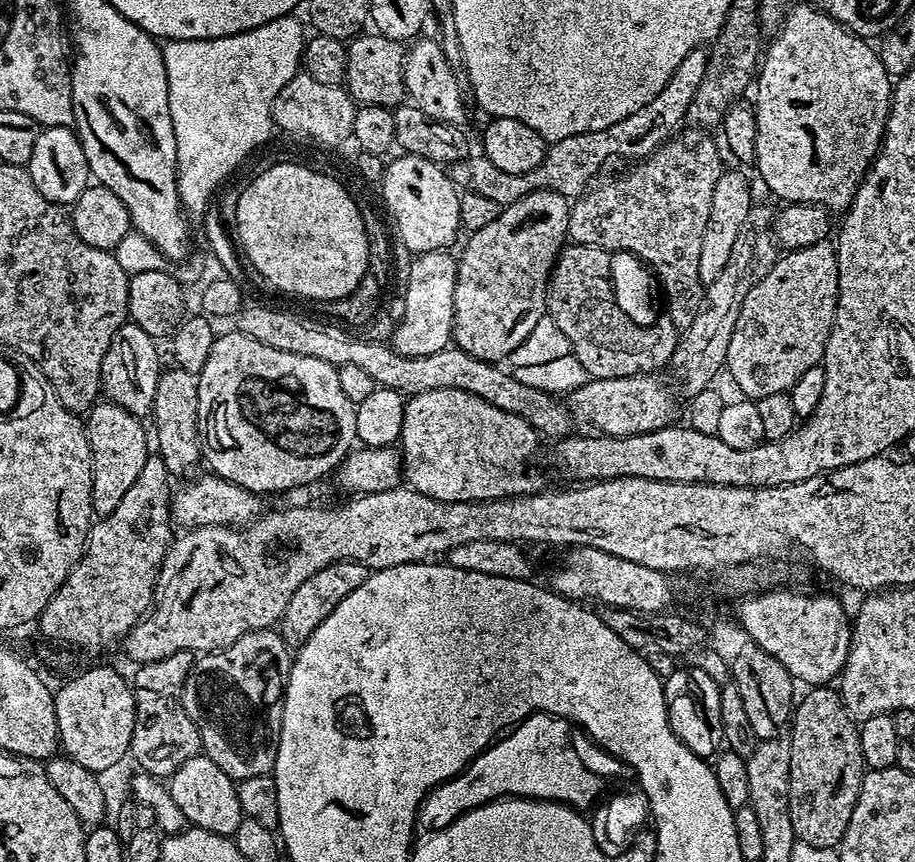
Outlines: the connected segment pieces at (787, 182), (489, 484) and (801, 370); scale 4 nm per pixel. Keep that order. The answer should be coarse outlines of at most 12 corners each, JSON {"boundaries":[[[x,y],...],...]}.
{"boundaries":[[[800,4],[754,80],[756,163],[840,214],[876,159],[880,53]],[[466,390],[407,397],[407,487],[442,502],[503,500],[538,433]],[[828,242],[785,251],[742,302],[726,372],[748,400],[823,361]]]}

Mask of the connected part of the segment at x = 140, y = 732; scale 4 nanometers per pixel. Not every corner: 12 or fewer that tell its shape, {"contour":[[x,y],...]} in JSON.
{"contour":[[193,653],[139,665],[131,759],[170,778],[201,755]]}

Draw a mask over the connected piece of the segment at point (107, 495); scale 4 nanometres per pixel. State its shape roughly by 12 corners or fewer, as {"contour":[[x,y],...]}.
{"contour":[[87,413],[92,511],[108,516],[150,454],[141,417]]}

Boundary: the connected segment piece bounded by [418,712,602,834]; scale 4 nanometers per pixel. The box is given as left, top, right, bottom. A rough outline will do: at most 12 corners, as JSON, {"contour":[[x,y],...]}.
{"contour":[[534,712],[424,797],[440,832],[491,800],[601,799],[569,721]]}

